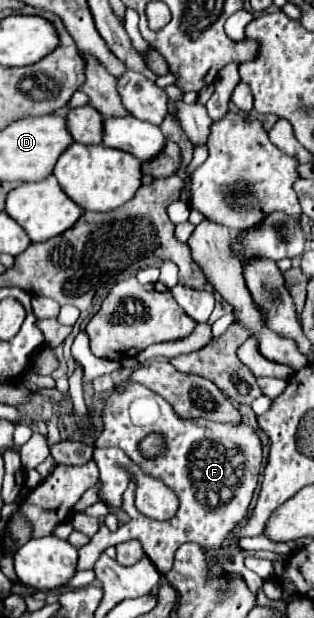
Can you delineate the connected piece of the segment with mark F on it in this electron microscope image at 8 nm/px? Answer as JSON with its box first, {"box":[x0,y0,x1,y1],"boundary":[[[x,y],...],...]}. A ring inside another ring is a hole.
{"box":[78,379,262,575],"boundary":[[[132,379],[116,385],[116,389],[104,401],[100,421],[100,447],[120,447],[128,457],[132,457],[132,461],[144,467],[146,473],[162,479],[178,495],[180,509],[176,517],[156,521],[136,509],[135,491],[127,489],[123,494],[122,509],[130,515],[130,523],[120,531],[108,533],[104,539],[94,535],[90,543],[80,547],[78,571],[92,569],[100,551],[128,539],[140,539],[144,553],[162,575],[172,569],[174,553],[184,543],[194,541],[204,549],[220,549],[228,545],[228,539],[232,537],[230,533],[246,519],[262,465],[262,441],[250,425],[182,419],[168,401]],[[152,433],[164,437],[164,451],[156,459],[146,459],[140,451],[140,443]]]}

